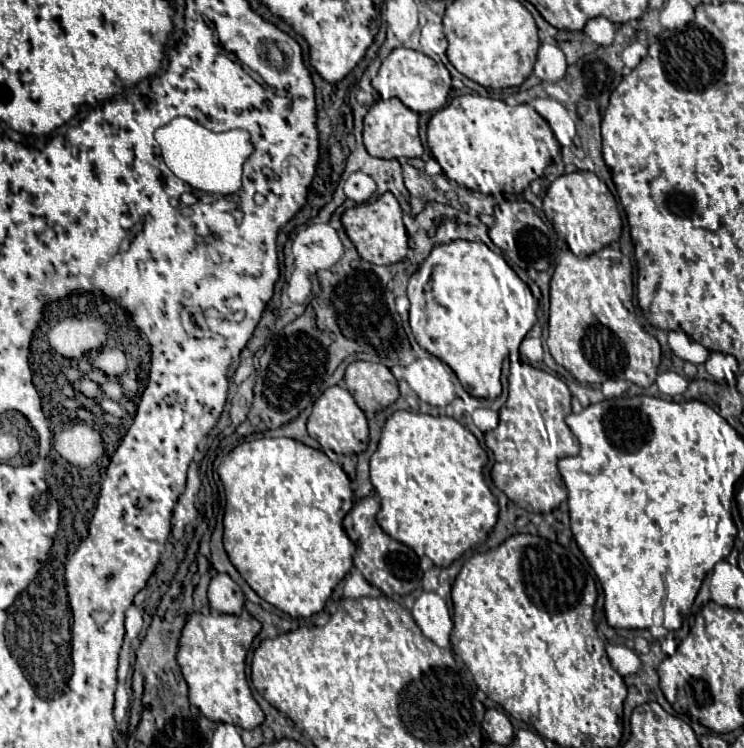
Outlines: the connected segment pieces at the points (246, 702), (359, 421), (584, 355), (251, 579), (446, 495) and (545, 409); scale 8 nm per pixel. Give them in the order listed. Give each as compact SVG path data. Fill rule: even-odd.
M195 613L187 619L179 641L177 661L189 685L189 701L197 705L207 719L233 723L241 729L255 729L265 721L265 715L259 703L253 699L245 675L247 649L251 649L251 643L259 631L261 623L251 615L237 617L219 613Z
M339 385L325 389L323 395L315 401L307 421L307 431L319 442L322 450L330 449L337 454L357 455L365 451L369 443L369 427L365 413L359 409L353 395Z
M605 247L591 257L577 257L569 249L561 251L555 259L551 277L551 307L549 307L549 339L547 347L553 359L563 365L579 383L603 383L607 379L631 381L639 387L649 387L657 377L661 349L653 335L639 324L635 306L631 303L634 284L631 281L631 263L621 251Z
M265 437L237 445L223 459L219 477L227 495L223 545L239 575L261 599L291 617L311 617L319 613L333 589L353 567L355 543L343 529L343 517L353 505L353 491L345 471L325 453L295 439Z
M395 411L395 413L385 421L385 425L383 425L383 429L381 429L379 447L377 447L377 451L373 453L373 457L371 457L371 483L373 483L373 487L375 487L377 495L379 495L379 501L381 501L381 511L377 513L377 521L379 521L381 529L383 529L387 535L391 535L393 539L397 539L397 541L405 543L407 547L411 547L419 557L425 555L425 557L429 557L437 567L449 567L449 565L451 565L455 559L459 559L465 551L469 551L469 549L473 549L475 545L483 543L483 541L489 537L489 533L491 533L491 529L495 527L495 523L497 523L499 505L497 505L497 499L495 499L495 495L491 493L491 489L489 489L489 485L487 485L487 481L485 481L485 477L483 477L483 469L485 469L487 461L489 461L489 457L487 457L485 449L479 445L479 441L475 439L475 435L473 435L467 427L463 427L461 423L457 423L453 417L433 417L433 415L411 413L411 411Z
M521 361L510 362L509 399L507 405L499 409L499 425L493 431L485 433L485 445L495 455L493 481L495 485L519 507L531 513L551 513L567 499L567 487L557 471L557 461L567 455L575 455L579 451L579 441L571 433L565 423L565 417L571 413L571 391L569 387L555 375L535 369L529 363Z

